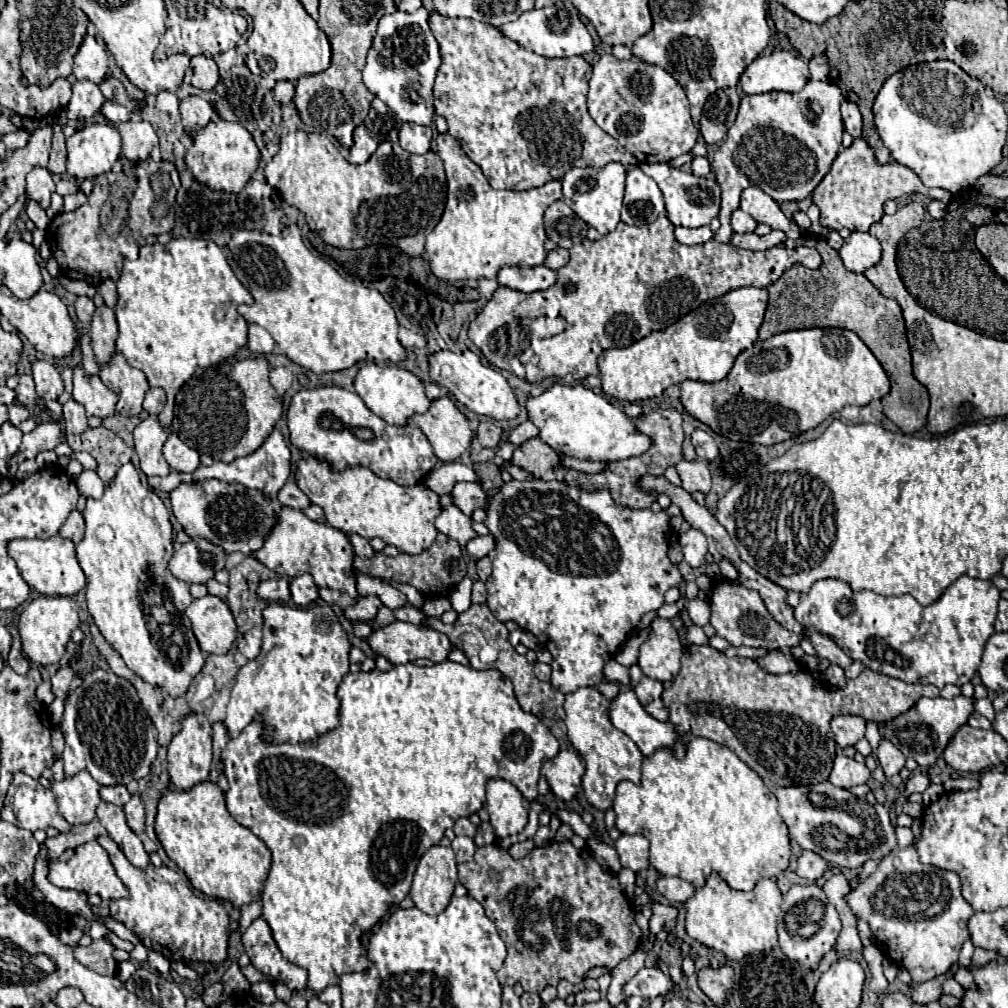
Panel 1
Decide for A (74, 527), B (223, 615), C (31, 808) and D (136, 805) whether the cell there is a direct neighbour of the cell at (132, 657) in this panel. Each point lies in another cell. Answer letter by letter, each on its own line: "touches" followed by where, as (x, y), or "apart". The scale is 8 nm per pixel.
A: touches (84, 529)
B: touches (193, 630)
C: apart
D: apart

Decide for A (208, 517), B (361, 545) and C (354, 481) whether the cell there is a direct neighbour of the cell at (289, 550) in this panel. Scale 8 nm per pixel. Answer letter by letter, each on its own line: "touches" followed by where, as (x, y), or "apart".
A: touches (267, 532)
B: touches (350, 544)
C: touches (336, 527)

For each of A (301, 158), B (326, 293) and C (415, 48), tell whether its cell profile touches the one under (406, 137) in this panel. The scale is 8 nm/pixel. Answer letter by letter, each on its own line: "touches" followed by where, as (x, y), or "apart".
A: touches (411, 152)
B: apart
C: touches (419, 123)

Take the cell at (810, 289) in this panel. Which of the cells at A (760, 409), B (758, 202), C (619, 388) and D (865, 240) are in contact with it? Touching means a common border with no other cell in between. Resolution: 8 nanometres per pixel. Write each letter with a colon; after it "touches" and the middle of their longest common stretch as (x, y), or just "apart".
A: touches (859, 339)
B: touches (795, 238)
C: touches (764, 314)
D: touches (845, 266)

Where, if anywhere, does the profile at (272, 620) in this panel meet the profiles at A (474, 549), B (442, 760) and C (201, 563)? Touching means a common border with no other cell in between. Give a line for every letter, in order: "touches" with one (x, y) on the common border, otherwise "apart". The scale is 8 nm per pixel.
A: apart
B: touches (322, 733)
C: apart

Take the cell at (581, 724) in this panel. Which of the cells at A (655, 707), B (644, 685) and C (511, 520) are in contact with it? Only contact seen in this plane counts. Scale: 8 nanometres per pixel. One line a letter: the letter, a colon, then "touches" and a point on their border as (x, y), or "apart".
A: apart
B: apart
C: touches (579, 687)

